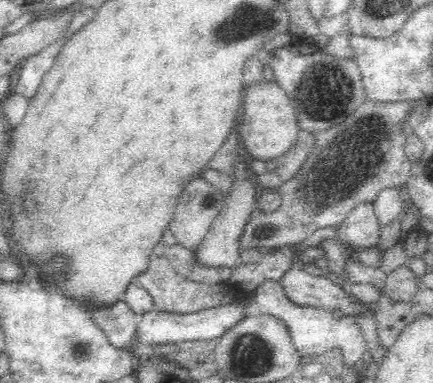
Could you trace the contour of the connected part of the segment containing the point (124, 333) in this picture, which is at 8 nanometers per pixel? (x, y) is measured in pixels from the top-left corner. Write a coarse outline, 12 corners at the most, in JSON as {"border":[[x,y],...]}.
{"border":[[124,300],[92,319],[113,346],[135,347],[139,318]]}

